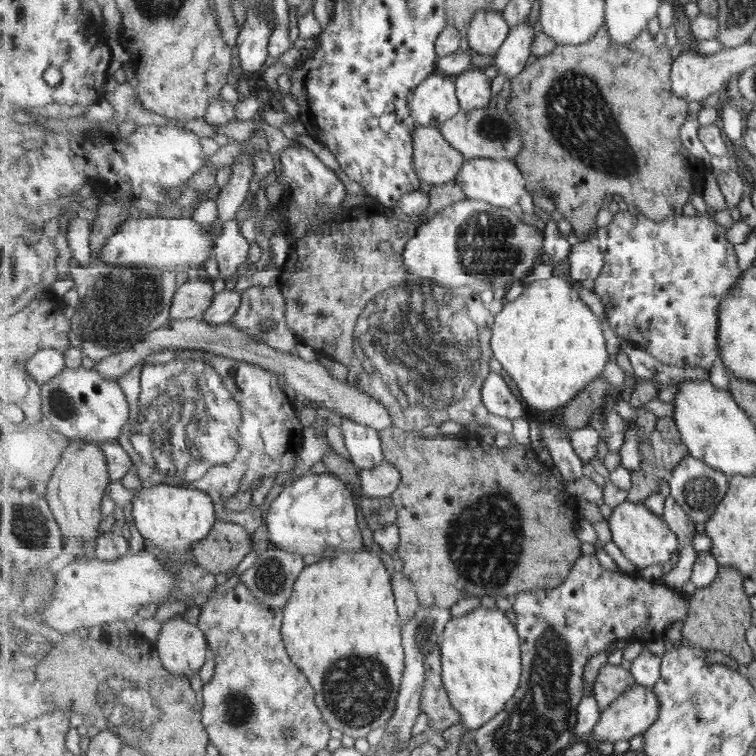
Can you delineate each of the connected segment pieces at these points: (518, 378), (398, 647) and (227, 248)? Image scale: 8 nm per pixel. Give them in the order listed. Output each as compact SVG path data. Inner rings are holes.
M551 276L548 280L529 284L513 302L503 305L502 310L494 316L492 327L492 352L495 359L515 382L525 402L535 409L569 407L572 400L597 379L605 370L607 362L610 362L599 318L581 300L579 292L575 292L563 278Z
M352 551L307 565L292 598L282 608L282 635L293 660L317 688L316 703L331 728L353 738L367 738L396 714L405 672L404 622L396 603L392 570L387 558L369 551Z
M229 220L223 224L223 234L217 239L214 248L214 258L217 260L220 274L223 280L247 275L252 271L251 265L247 264L251 244L241 234L241 224L237 220Z

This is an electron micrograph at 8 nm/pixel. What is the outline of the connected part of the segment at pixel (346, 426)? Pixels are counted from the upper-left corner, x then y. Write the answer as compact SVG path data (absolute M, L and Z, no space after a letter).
M338 417L344 440L349 451L349 459L361 469L371 469L381 464L384 448L380 432L375 428L355 423L350 418Z

